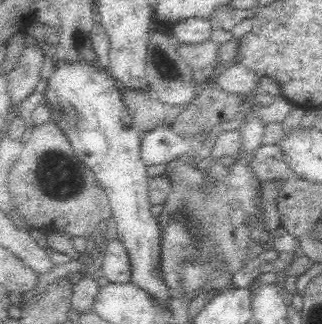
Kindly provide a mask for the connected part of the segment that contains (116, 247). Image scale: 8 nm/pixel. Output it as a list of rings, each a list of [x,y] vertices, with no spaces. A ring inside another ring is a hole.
[[[111,240],[101,259],[102,275],[111,283],[127,283],[131,279],[131,262],[125,245],[121,240]]]

